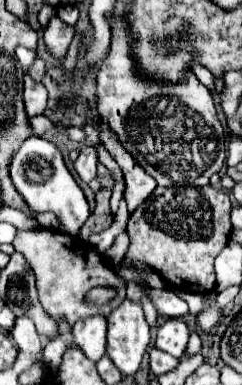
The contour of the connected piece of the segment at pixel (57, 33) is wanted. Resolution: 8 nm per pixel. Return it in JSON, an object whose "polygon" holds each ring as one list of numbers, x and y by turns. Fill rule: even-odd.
{"polygon":[[53,16,45,30,45,44,47,44,49,52,55,58,63,58,67,54,71,40,73,40,73,26,67,26,57,16]]}

